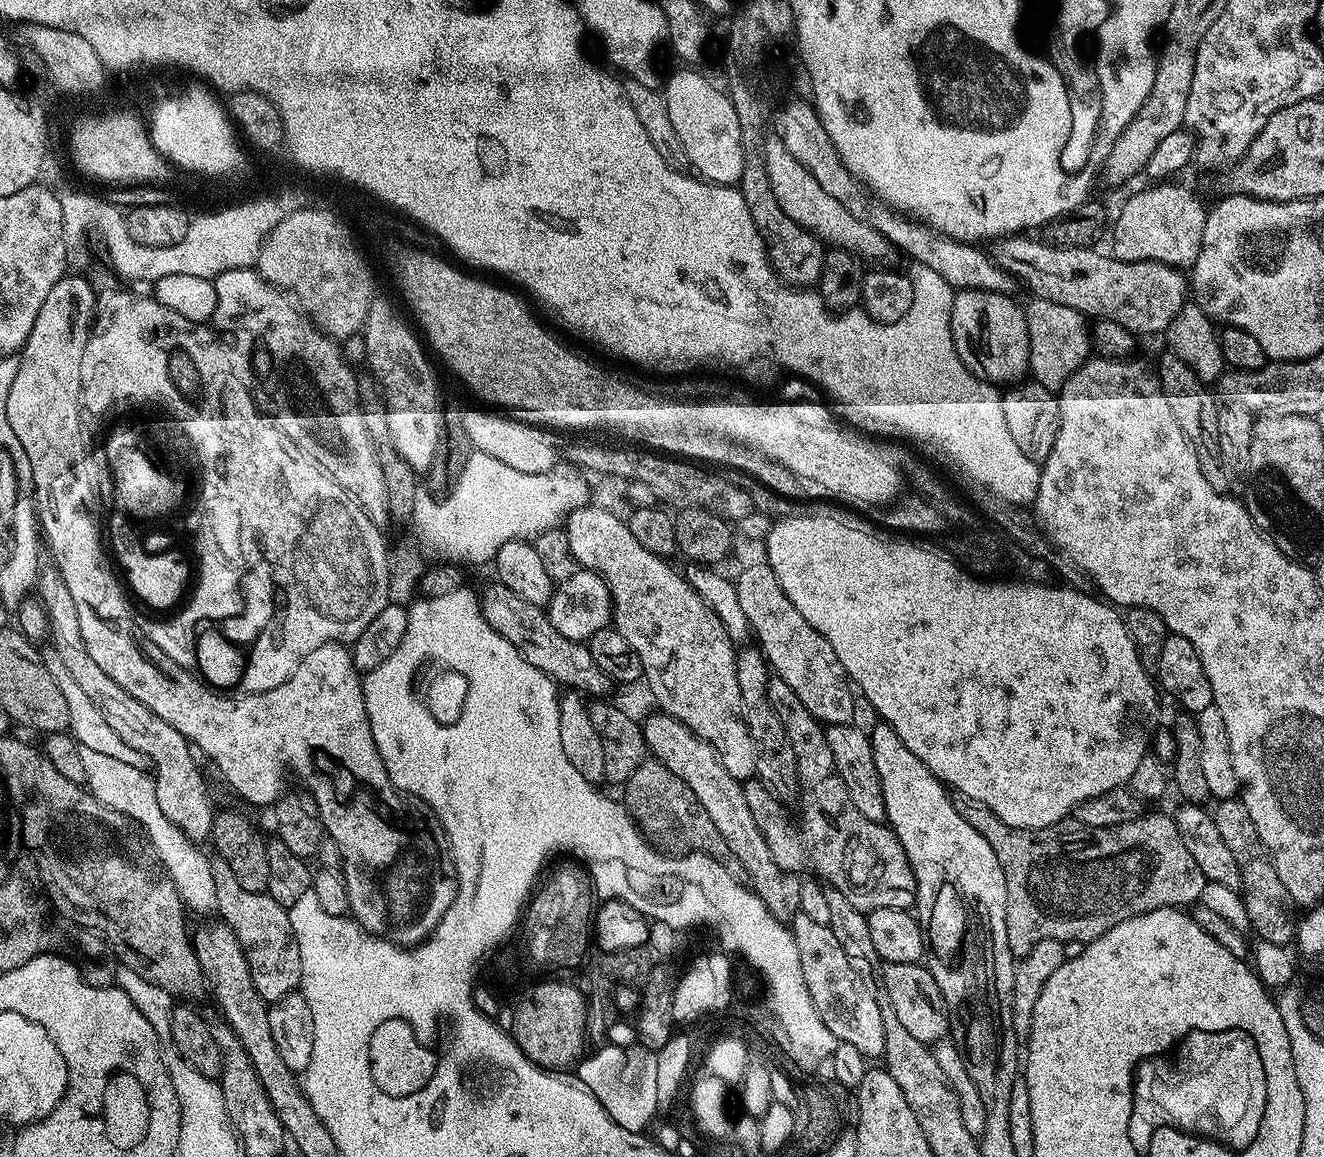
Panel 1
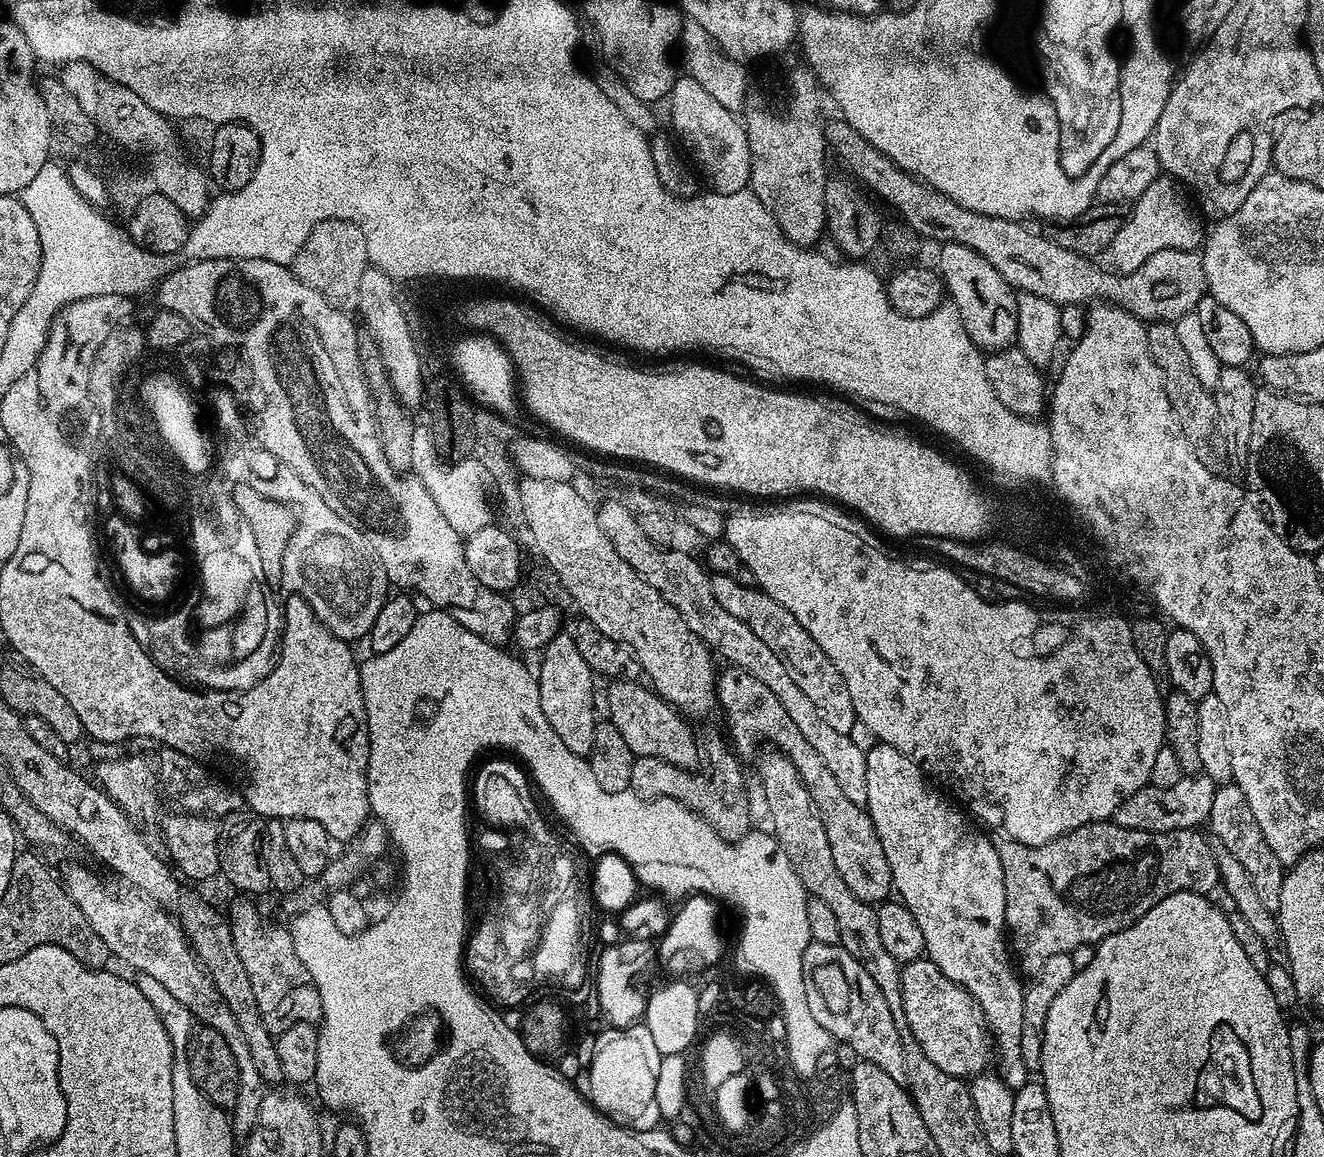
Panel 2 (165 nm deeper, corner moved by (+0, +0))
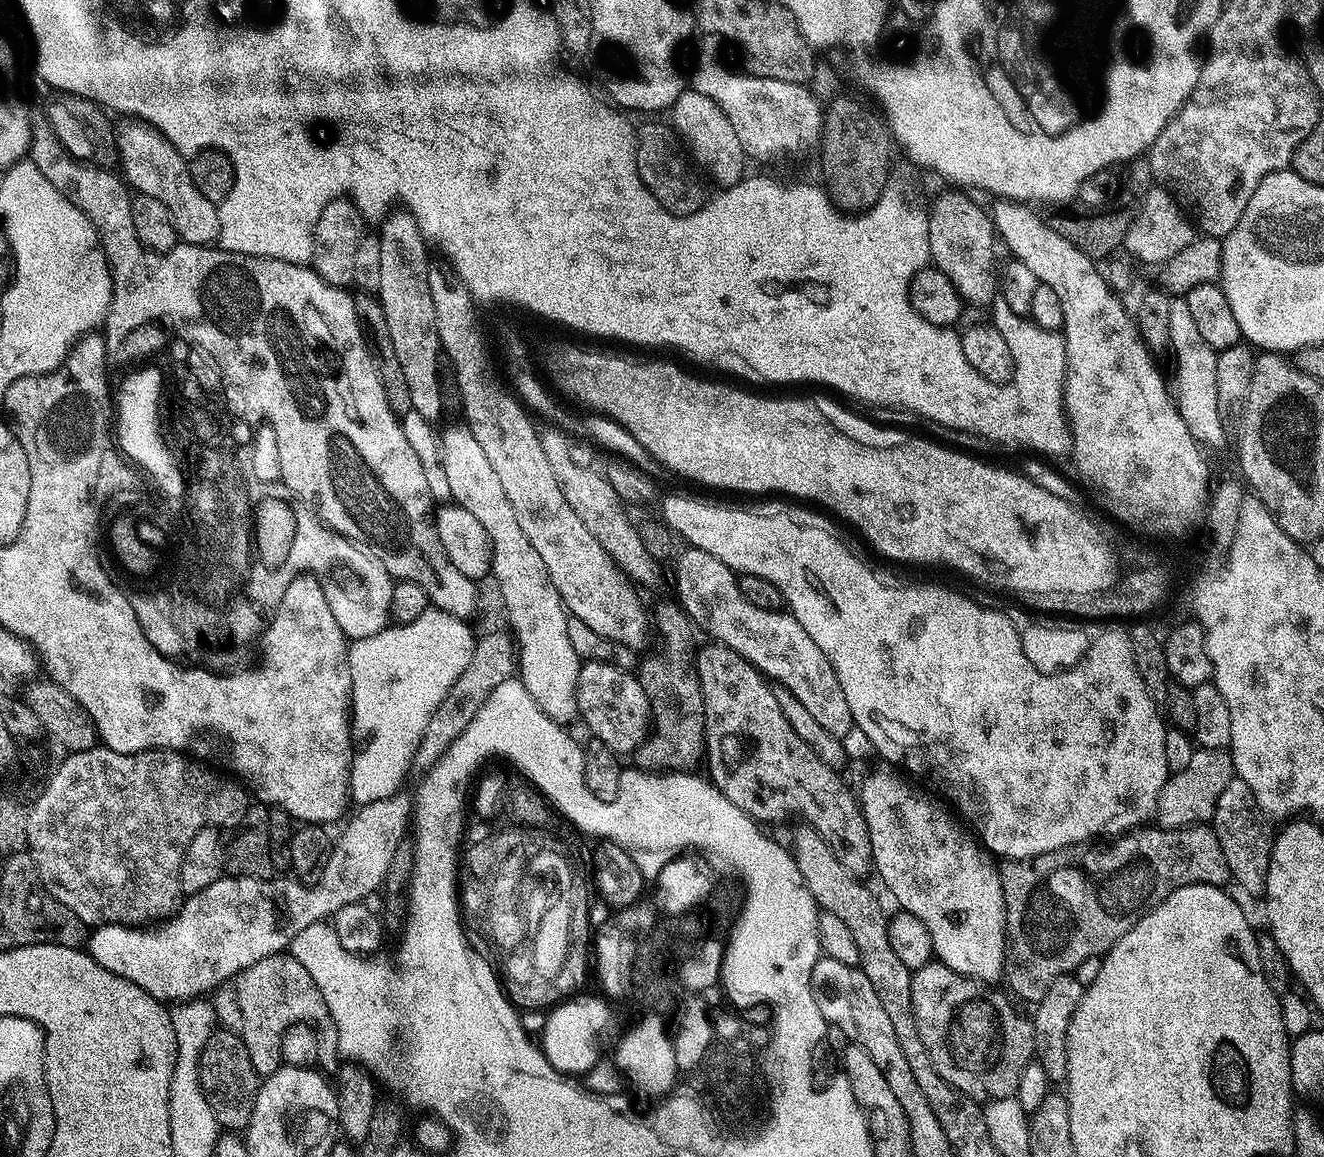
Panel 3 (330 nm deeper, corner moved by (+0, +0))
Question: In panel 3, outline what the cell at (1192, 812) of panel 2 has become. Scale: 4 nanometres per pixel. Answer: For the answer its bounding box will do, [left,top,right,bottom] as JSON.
[1155,747,1233,828]

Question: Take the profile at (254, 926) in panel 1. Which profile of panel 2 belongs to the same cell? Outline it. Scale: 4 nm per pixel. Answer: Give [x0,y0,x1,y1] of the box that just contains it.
[230,904,322,1034]

